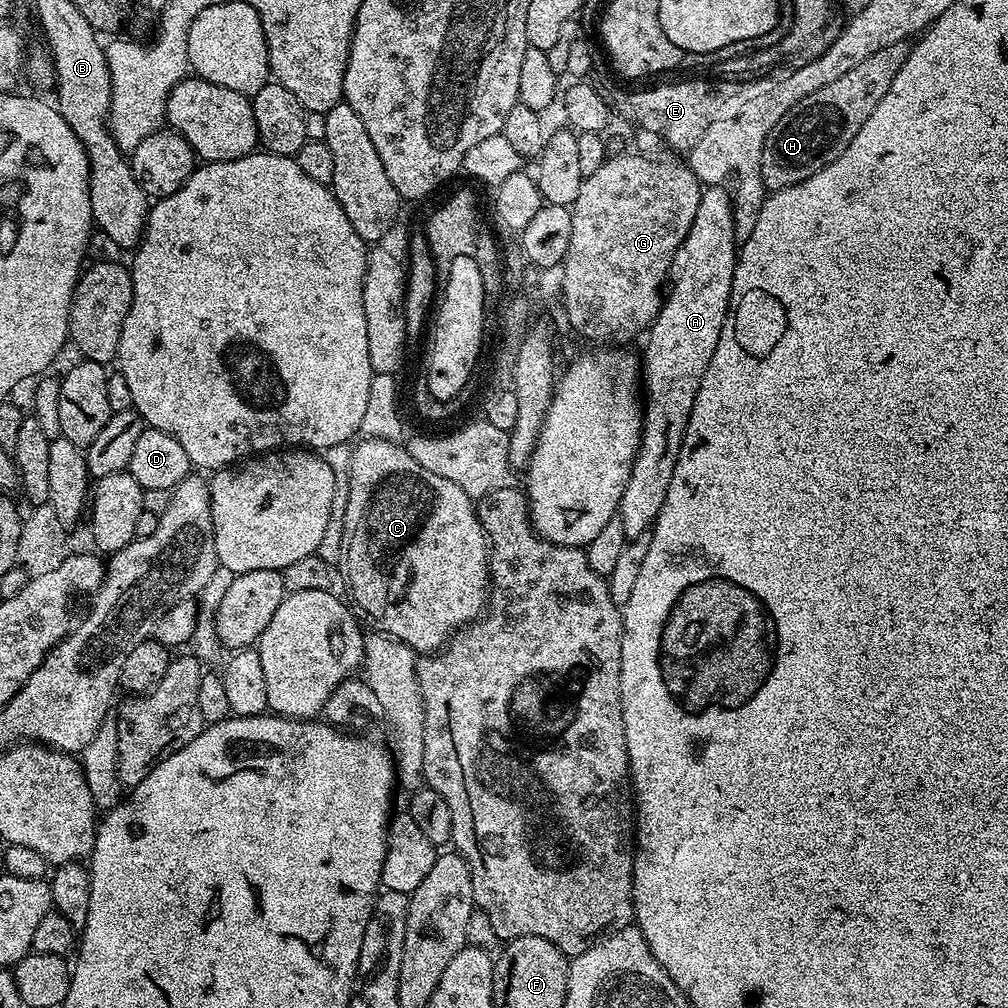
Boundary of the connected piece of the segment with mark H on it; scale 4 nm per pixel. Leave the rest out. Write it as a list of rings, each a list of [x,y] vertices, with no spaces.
[[[907,41],[884,46],[877,53],[870,54],[860,65],[854,66],[849,73],[842,74],[837,81],[802,98],[797,106],[792,106],[782,116],[764,140],[760,163],[760,176],[769,193],[804,181],[825,168],[849,145],[883,95],[890,90],[895,75],[906,62],[910,48]]]

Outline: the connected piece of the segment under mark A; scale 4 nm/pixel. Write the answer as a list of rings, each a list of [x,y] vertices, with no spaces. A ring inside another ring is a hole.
[[[724,186],[705,187],[690,232],[686,234],[685,240],[673,256],[670,271],[672,293],[669,296],[667,293],[663,297],[656,319],[652,321],[646,332],[648,345],[644,348],[644,356],[642,352],[644,425],[640,431],[638,454],[630,470],[630,482],[626,482],[626,490],[622,490],[622,502],[618,513],[618,519],[622,522],[622,530],[628,541],[638,538],[638,534],[652,531],[652,525],[656,523],[658,514],[662,510],[662,502],[666,502],[666,490],[670,490],[670,478],[674,478],[678,450],[684,441],[688,415],[694,410],[694,398],[698,394],[702,374],[706,374],[706,366],[710,366],[710,358],[714,358],[714,350],[718,350],[718,338],[728,317],[728,300],[733,294],[732,279],[738,259],[738,243],[733,225],[732,198],[729,189]]]

